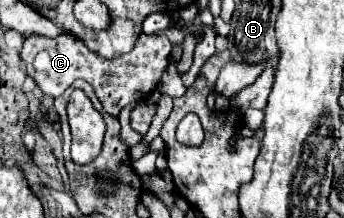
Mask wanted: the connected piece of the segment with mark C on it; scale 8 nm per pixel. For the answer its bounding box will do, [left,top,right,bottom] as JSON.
[22,34,170,116]

